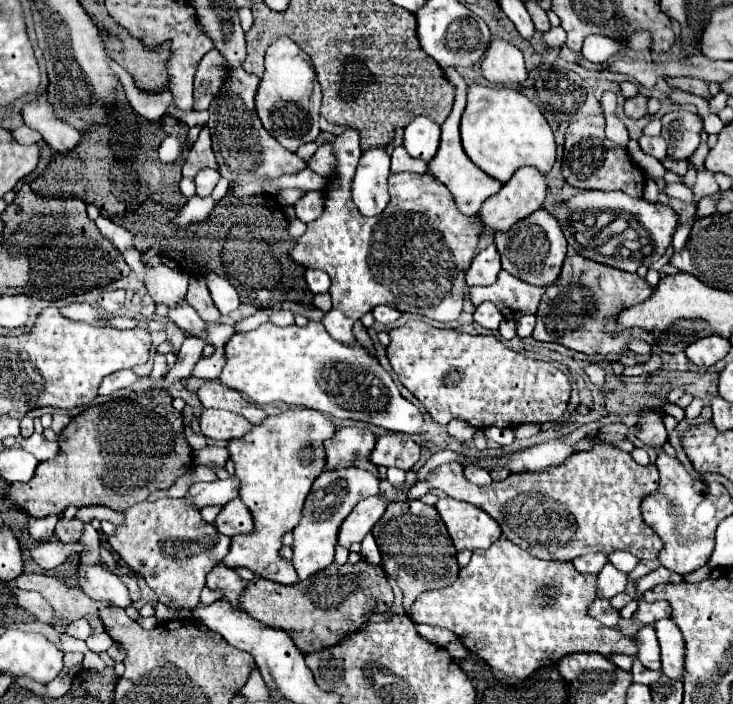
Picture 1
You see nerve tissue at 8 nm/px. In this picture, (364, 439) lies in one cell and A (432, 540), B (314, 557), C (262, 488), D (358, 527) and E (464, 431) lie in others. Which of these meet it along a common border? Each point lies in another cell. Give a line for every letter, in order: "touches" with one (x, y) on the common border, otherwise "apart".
A: apart
B: touches (354, 468)
C: touches (324, 449)
D: apart
E: apart

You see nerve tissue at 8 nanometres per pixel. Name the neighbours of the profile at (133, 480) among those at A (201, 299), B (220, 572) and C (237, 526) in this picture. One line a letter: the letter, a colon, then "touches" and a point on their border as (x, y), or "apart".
A: apart
B: apart
C: apart

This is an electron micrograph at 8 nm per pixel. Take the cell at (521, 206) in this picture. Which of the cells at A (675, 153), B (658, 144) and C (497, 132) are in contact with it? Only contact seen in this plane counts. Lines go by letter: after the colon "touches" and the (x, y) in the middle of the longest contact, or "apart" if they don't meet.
A: apart
B: apart
C: touches (525, 166)

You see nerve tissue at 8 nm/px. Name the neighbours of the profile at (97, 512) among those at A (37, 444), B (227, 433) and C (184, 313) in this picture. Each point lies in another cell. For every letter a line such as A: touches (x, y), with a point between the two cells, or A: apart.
A: apart
B: apart
C: apart

